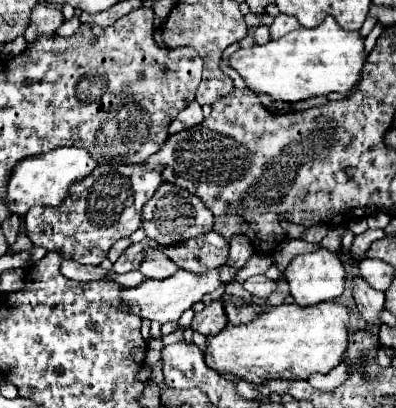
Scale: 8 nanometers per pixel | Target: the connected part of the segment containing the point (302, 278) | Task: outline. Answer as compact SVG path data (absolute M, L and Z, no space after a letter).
M318 249L314 253L296 255L290 261L290 265L286 267L284 277L290 285L290 295L294 297L294 303L302 305L302 307L308 307L308 305L318 305L322 301L332 301L332 299L340 297L342 291L344 291L346 271L342 267L342 261L340 261L338 253L332 253L328 249Z

